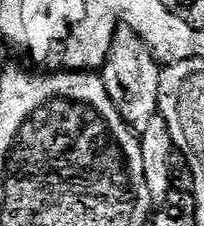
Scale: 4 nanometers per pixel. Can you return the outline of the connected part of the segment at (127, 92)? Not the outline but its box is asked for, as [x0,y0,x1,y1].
[102,31,161,133]

